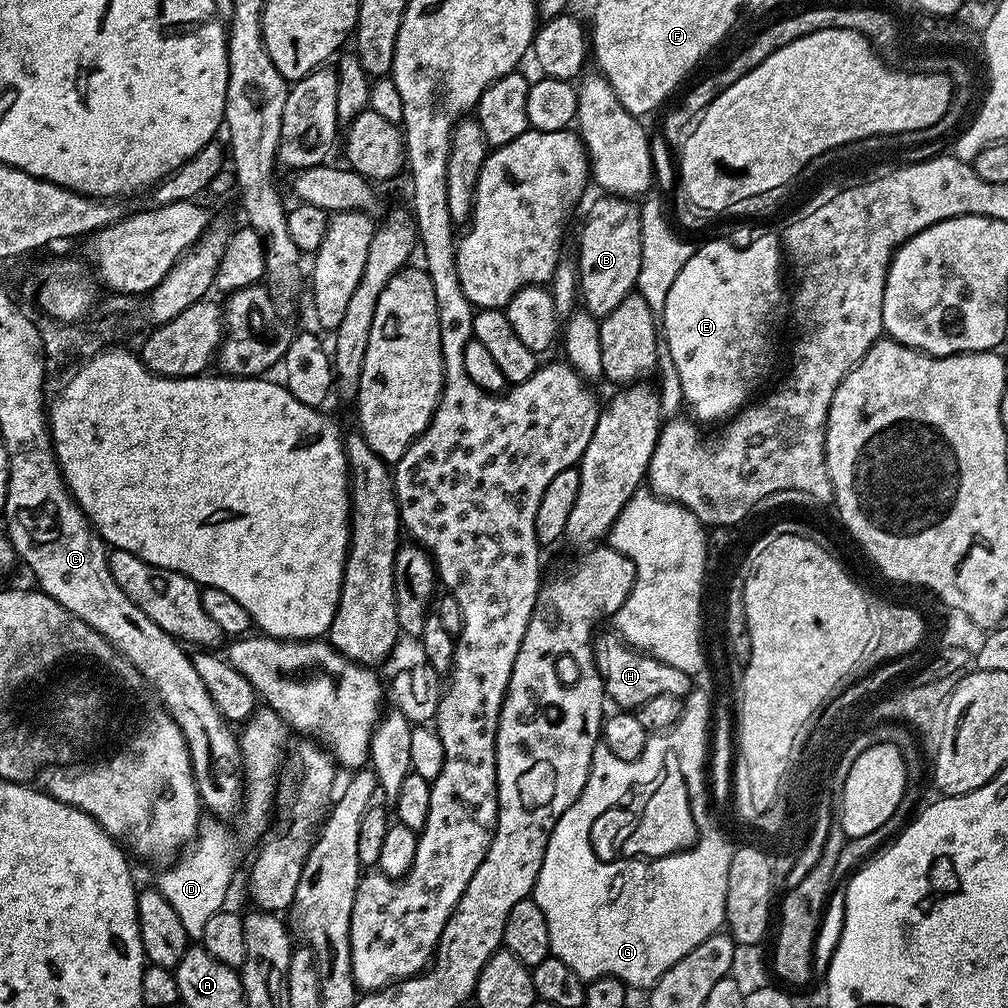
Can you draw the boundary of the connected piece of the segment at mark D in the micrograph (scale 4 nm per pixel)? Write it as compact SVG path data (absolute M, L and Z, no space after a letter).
M216 818L205 819L195 840L183 849L179 859L168 866L173 868L166 869L158 881L162 898L166 898L170 906L174 906L189 938L199 938L210 914L225 907L228 887L231 886L232 879L236 876L236 867L240 864L240 844L236 841L235 834L224 824L227 823Z

